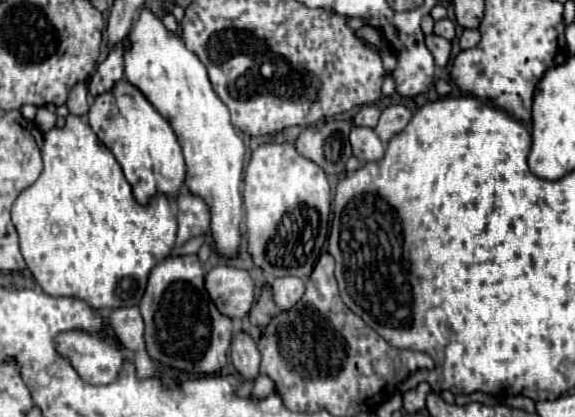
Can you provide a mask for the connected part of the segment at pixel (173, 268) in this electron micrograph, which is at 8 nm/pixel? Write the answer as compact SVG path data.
M170 255L160 261L148 279L146 293L140 301L140 311L146 323L146 349L148 355L160 361L166 367L180 369L184 373L218 373L226 365L226 351L232 339L232 321L230 317L222 315L214 301L210 299L206 285L204 285L204 267L196 255Z

